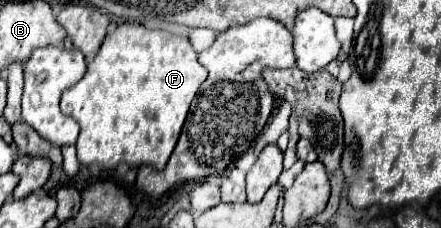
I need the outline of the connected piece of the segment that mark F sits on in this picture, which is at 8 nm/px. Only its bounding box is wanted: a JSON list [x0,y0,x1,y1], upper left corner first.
[61,23,207,171]

